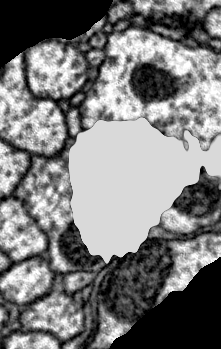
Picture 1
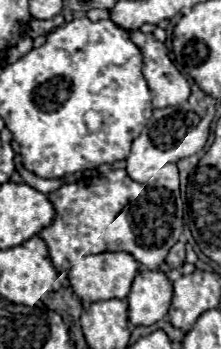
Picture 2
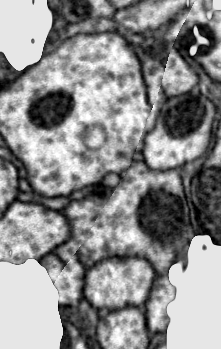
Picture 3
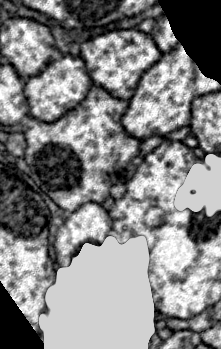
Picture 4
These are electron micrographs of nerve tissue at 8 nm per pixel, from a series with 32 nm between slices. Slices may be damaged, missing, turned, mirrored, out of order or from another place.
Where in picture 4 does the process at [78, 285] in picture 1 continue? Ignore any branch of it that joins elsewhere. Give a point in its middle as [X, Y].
[16, 143]

